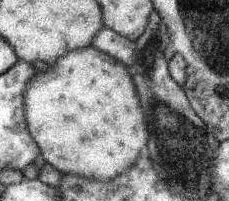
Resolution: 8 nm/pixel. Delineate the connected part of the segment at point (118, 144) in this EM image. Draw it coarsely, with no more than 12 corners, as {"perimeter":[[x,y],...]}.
{"perimeter":[[92,45],[25,85],[63,174],[111,181],[147,147],[128,66]]}

